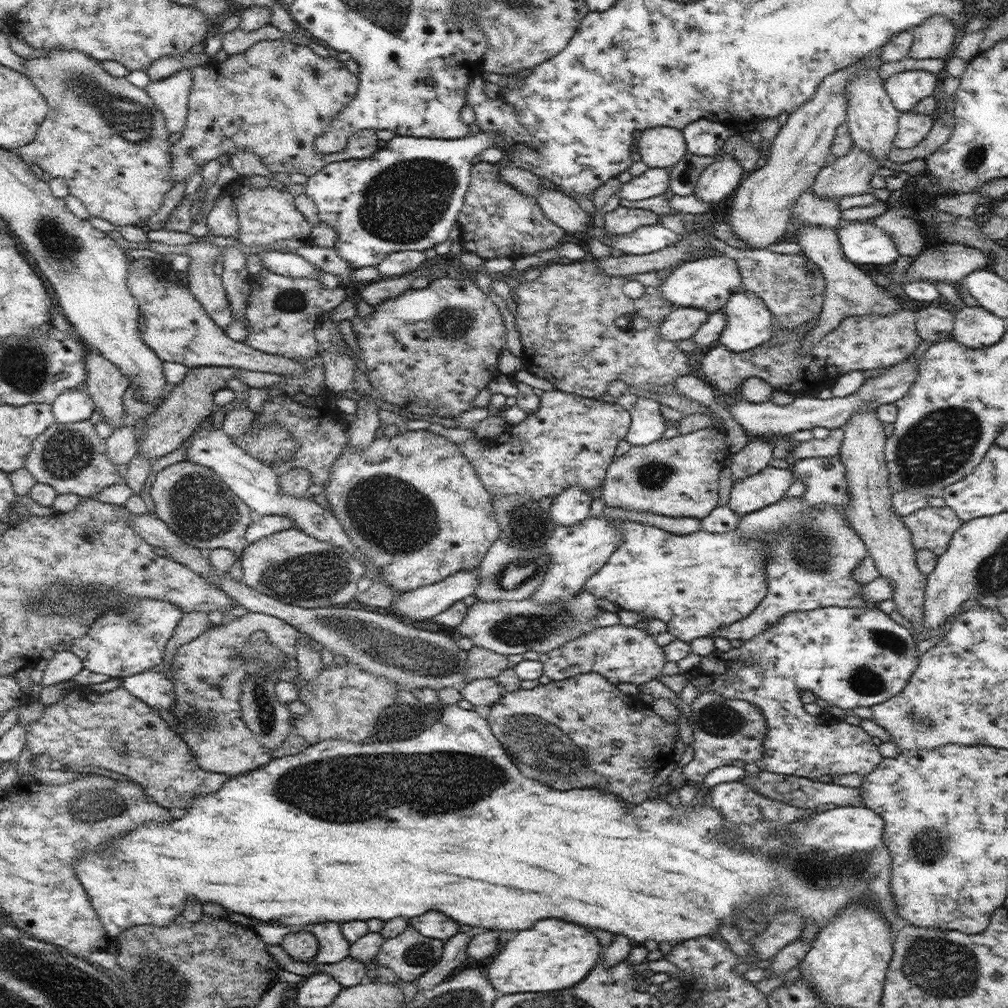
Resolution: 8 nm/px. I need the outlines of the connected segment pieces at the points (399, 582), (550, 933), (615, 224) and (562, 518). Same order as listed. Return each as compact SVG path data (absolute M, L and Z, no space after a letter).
M429 430L397 432L393 438L383 436L359 452L347 442L331 466L331 478L329 484L323 484L323 494L349 540L381 570L389 584L403 592L441 582L459 570L477 568L499 538L493 496L481 484L473 464L461 456L457 444Z
M543 918L533 928L517 932L503 950L491 958L487 966L487 980L497 994L521 994L521 992L553 992L579 984L599 962L599 944L593 934L577 924Z
M615 208L611 212L605 212L603 216L605 222L605 236L609 238L609 234L613 236L629 236L631 232L635 232L641 226L655 226L657 222L657 214L653 214L651 210L641 210L641 208Z
M573 484L553 498L549 516L557 522L557 526L575 526L589 516L591 500L593 498L587 490L583 490L579 484Z

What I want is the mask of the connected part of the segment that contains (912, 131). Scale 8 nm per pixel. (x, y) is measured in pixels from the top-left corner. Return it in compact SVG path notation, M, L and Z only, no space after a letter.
M901 112L899 124L897 124L897 136L893 146L897 148L915 148L925 136L929 136L929 130L933 126L935 116L919 114L919 112Z

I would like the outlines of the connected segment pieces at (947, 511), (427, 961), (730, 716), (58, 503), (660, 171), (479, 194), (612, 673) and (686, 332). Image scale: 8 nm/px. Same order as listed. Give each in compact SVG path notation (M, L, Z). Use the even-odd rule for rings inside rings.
M925 506L909 516L903 516L901 522L907 526L915 550L931 550L937 558L949 550L949 542L959 530L961 520L955 510L949 506L931 508Z
M407 928L399 936L383 942L373 966L391 968L401 982L409 984L419 980L441 960L443 946L443 940L427 938L415 928Z
M701 694L691 704L691 718L689 718L691 730L693 730L693 760L685 764L683 768L683 782L703 782L705 776L719 768L719 766L731 766L733 760L743 760L745 764L755 764L765 756L765 720L759 712L759 708L745 700L725 698L721 694Z
M119 482L119 484L113 484L113 486L105 488L103 492L93 494L89 498L83 498L83 496L77 496L77 494L57 494L51 508L59 514L67 514L67 512L73 512L79 506L81 500L97 500L97 502L107 502L107 504L113 504L113 506L115 504L125 506L131 496L133 496L133 490L125 482Z
M647 168L643 176L631 178L621 184L617 198L627 202L639 202L665 194L669 188L669 168Z
M477 162L471 166L469 188L463 198L463 208L457 214L457 226L461 230L461 250L475 254L483 260L509 258L521 260L535 256L563 242L565 230L549 222L539 210L535 198L529 198L499 178L499 164Z
M617 624L607 628L593 628L591 632L565 642L563 646L547 654L539 654L539 664L543 666L543 676L547 676L551 682L575 678L575 674L601 674L601 678L605 678L613 686L617 686L619 682L643 686L661 674L665 656L663 648L653 642L643 626Z
M675 306L661 322L659 326L659 336L667 342L677 342L691 338L699 326L703 326L707 320L707 314L697 308L681 308Z

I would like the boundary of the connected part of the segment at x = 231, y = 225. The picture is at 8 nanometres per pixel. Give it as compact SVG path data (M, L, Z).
M223 190L223 194L215 200L211 212L207 214L205 222L209 228L209 234L215 238L237 238L237 210L235 210L235 200L229 194L229 190Z

